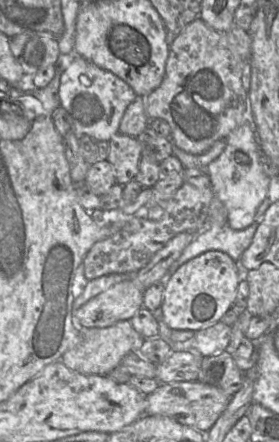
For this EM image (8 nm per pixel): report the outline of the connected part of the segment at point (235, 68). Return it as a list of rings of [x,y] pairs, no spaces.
[[[196,18],[172,40],[164,78],[145,98],[145,109],[150,120],[163,119],[171,128],[173,144],[194,155],[206,152],[218,140],[226,137],[244,121],[250,85],[250,64],[234,56],[226,46],[224,34]]]

